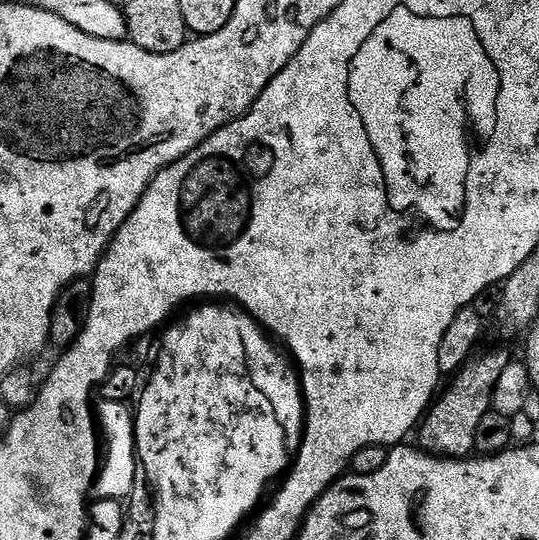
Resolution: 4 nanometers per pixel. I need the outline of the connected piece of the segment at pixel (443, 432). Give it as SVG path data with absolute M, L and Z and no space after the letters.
M504 349L482 353L473 356L463 370L451 378L452 386L445 393L443 390L424 414L418 426L418 445L424 452L449 459L463 459L476 453L478 423L487 412L493 410L492 396L498 387L498 379L502 379L502 371L506 371L510 360L510 354Z

